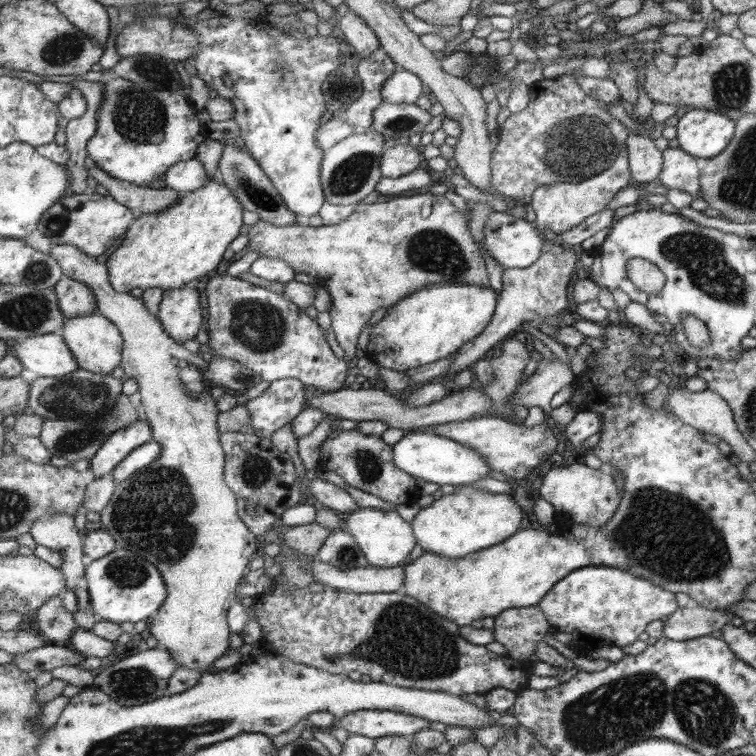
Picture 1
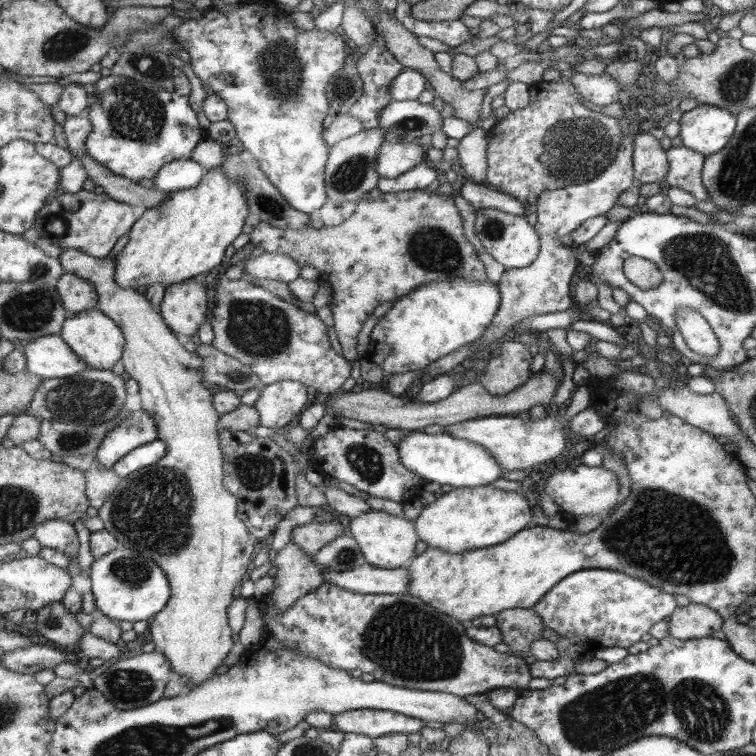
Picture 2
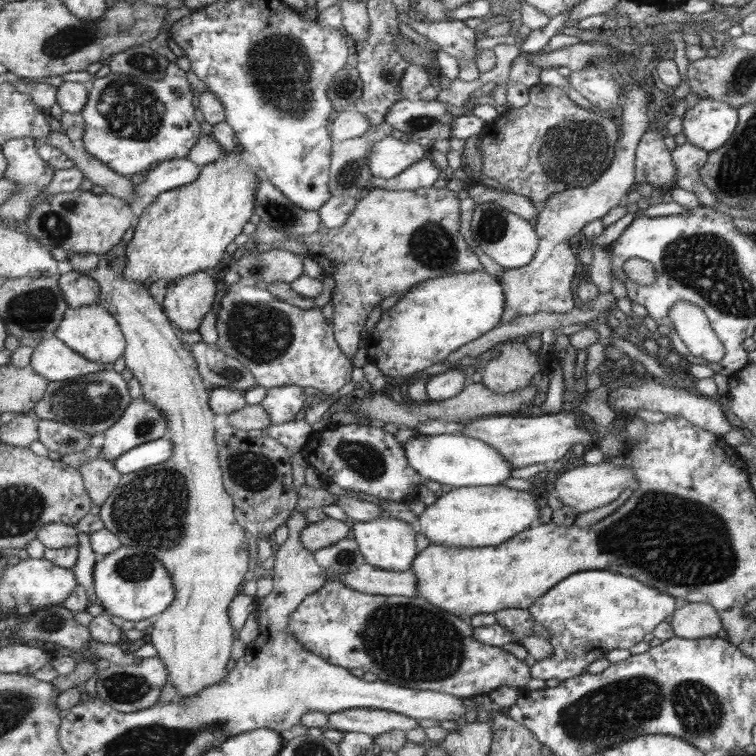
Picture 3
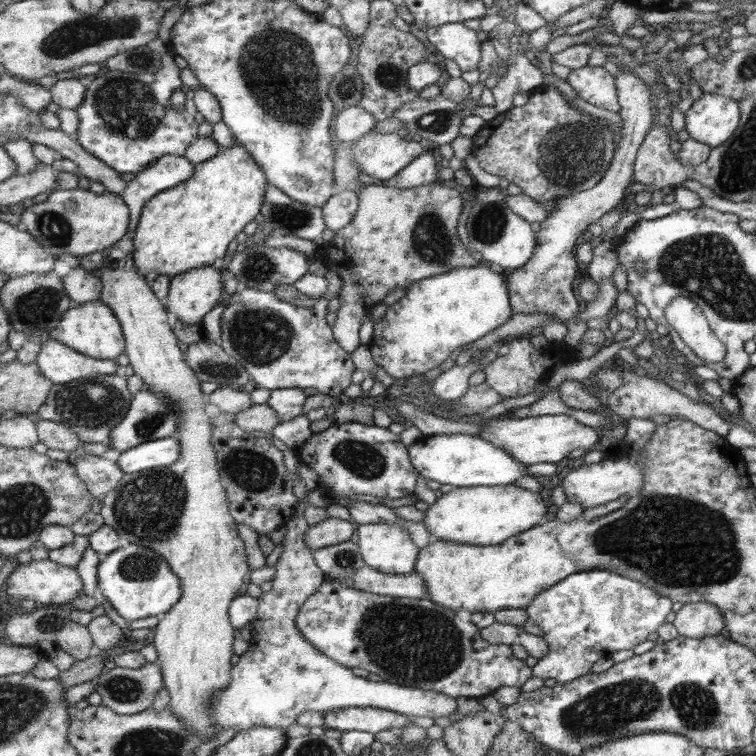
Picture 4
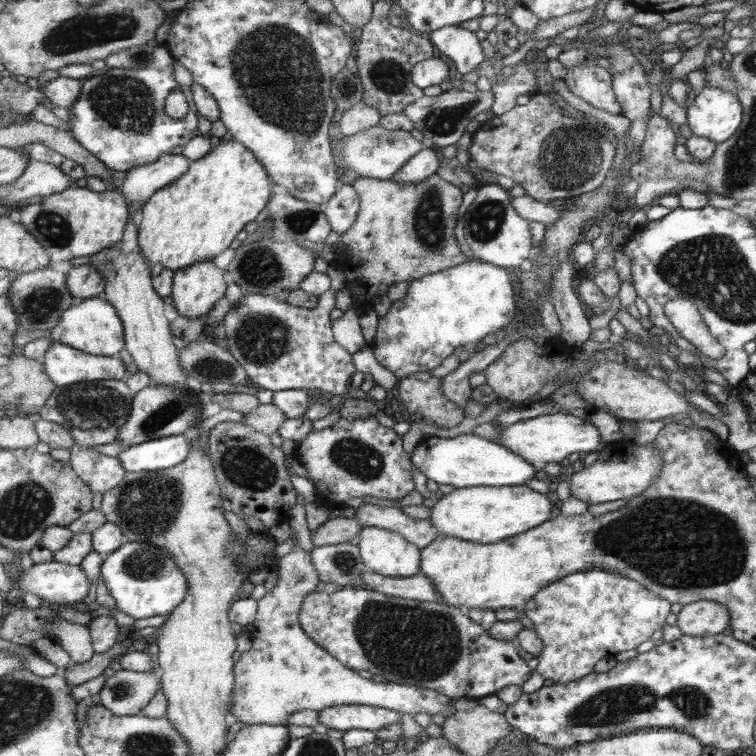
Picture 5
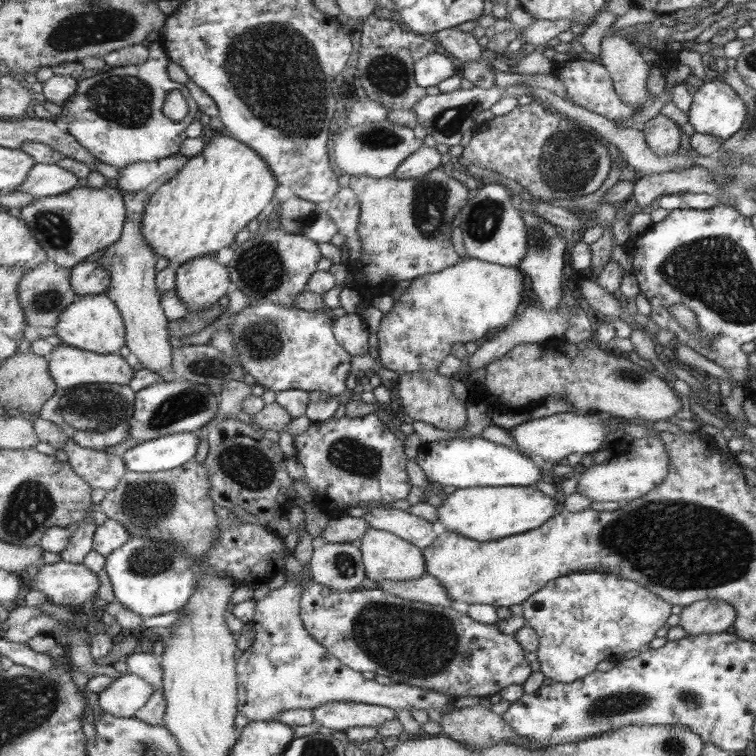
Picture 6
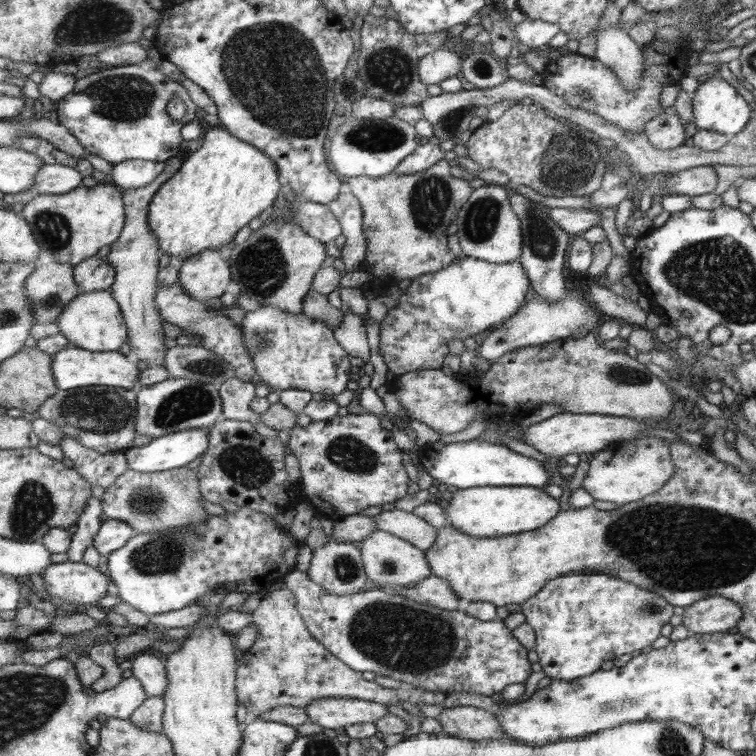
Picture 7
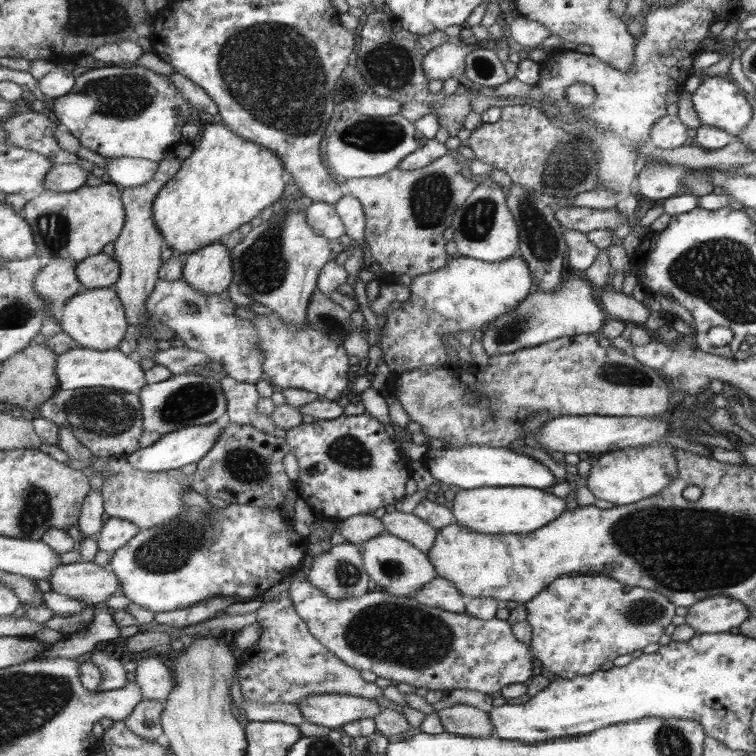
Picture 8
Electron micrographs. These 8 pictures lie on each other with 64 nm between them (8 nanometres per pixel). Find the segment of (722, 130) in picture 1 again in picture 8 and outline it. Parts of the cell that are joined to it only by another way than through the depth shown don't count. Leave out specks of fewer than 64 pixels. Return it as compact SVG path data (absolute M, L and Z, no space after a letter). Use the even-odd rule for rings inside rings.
M726 76L703 77L700 87L691 94L691 101L702 125L721 128L734 137L752 118L752 107L742 88Z

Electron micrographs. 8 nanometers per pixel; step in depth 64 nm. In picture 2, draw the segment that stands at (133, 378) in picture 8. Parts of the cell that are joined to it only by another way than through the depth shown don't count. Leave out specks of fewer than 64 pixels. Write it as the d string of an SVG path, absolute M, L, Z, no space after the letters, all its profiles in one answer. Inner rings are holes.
M59 334L39 336L21 346L26 357L27 372L43 380L76 375L89 368Z

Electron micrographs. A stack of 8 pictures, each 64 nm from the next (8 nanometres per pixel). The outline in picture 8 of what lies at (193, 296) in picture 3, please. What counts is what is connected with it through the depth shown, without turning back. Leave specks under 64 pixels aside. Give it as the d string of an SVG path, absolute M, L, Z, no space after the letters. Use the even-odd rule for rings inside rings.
M221 241L187 254L181 278L203 294L220 294L232 284L232 267L228 248Z

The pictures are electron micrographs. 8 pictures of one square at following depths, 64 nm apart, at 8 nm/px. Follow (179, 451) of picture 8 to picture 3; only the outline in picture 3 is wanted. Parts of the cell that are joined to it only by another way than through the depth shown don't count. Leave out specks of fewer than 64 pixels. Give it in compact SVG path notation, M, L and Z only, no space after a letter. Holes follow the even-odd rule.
M166 436L126 452L114 461L114 465L122 475L128 475L136 471L153 470L156 466L168 462L174 455L175 446Z

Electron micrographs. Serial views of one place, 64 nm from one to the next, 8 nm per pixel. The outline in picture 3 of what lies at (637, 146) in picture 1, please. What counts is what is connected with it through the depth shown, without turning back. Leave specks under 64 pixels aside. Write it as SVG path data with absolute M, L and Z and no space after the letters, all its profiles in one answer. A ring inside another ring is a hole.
M649 130L640 139L635 152L635 177L637 184L653 184L656 188L668 189L677 178L677 169L671 152L664 144L664 136Z

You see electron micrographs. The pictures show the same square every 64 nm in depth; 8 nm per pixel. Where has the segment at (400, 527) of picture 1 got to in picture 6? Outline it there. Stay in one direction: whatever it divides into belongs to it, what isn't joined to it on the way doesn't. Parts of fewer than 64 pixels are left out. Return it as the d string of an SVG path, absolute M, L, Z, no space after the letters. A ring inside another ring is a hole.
M370 527L358 542L363 550L363 564L366 566L369 581L405 581L419 579L427 574L423 550L391 532Z

